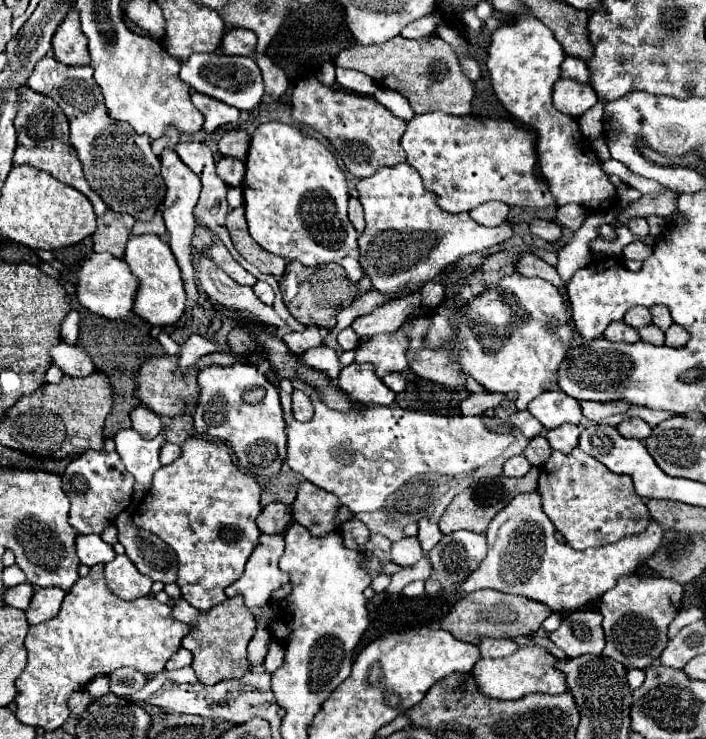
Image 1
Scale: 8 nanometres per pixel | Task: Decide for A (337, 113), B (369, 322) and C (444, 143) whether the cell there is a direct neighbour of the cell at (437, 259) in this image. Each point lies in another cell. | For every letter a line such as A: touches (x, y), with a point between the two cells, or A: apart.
A: touches (378, 169)
B: touches (405, 293)
C: touches (432, 192)

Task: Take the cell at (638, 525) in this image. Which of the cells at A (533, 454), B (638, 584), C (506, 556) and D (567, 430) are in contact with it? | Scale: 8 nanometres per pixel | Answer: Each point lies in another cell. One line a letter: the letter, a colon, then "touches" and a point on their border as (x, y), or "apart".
A: touches (547, 460)
B: apart
C: touches (606, 544)
D: touches (563, 452)

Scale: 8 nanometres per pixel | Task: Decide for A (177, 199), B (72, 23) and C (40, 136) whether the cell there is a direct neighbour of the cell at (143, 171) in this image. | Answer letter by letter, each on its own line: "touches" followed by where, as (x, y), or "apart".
A: touches (163, 180)
B: touches (68, 65)
C: touches (71, 144)

